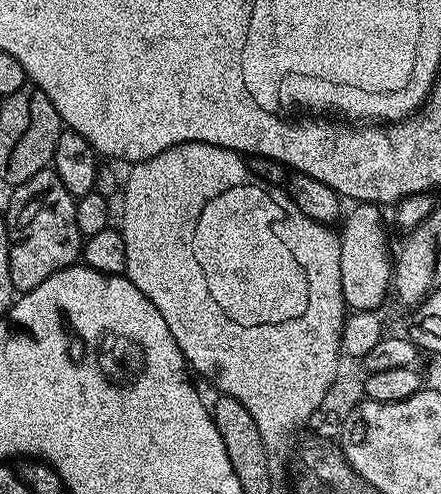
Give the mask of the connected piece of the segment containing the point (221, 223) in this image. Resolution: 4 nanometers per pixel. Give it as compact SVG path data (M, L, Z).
M186 142L177 144L157 156L144 162L134 163L121 186L123 196L123 226L121 233L125 240L125 260L127 261L126 278L144 294L161 312L161 320L169 324L169 332L183 353L183 359L196 375L204 374L209 381L215 382L220 395L227 395L240 401L253 416L257 428L263 437L264 448L270 455L270 468L278 472L282 468L283 458L292 453L297 438L294 434L307 422L311 413L318 411L331 386L333 369L341 366L339 350L341 350L341 334L343 323L347 317L347 307L342 296L341 286L341 242L340 235L330 225L314 222L293 204L286 193L278 186L270 186L251 170L238 150L230 150L224 146Z

